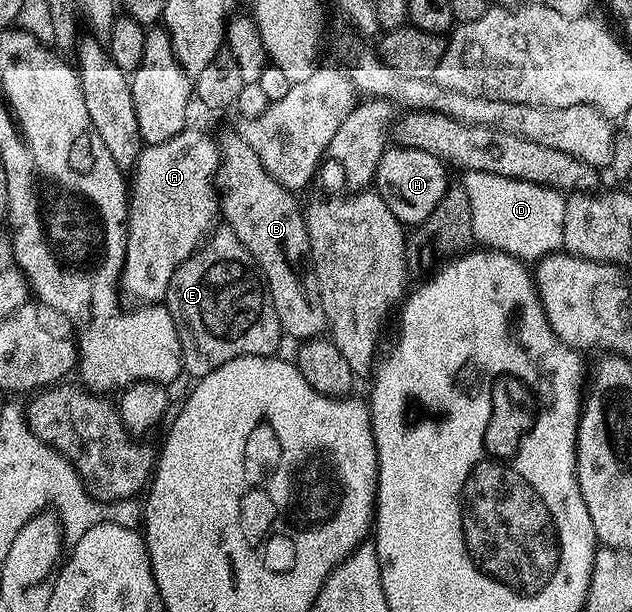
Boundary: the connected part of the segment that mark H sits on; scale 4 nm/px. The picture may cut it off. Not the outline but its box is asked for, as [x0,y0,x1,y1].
[374,146,450,225]

